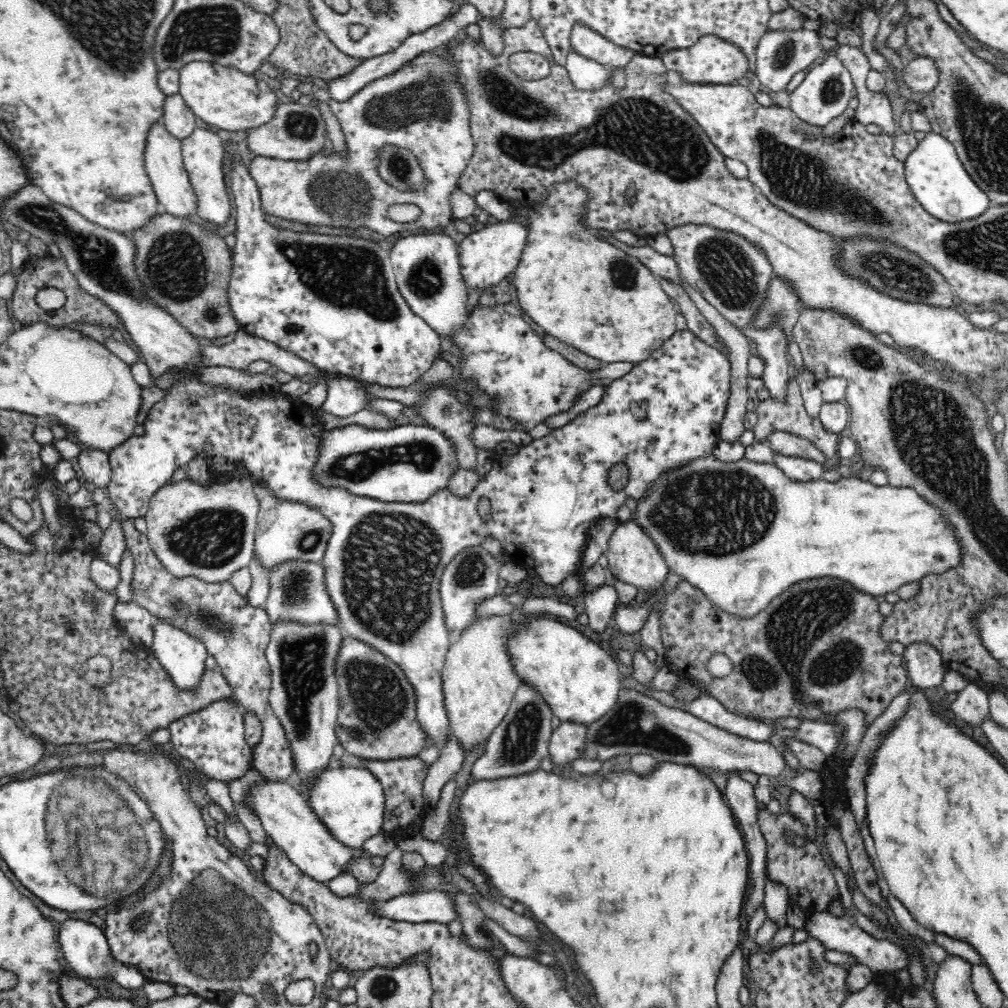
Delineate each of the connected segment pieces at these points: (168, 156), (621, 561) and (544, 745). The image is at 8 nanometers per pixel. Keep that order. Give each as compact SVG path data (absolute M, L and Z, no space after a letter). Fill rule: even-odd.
M161 121L154 122L146 132L142 161L144 161L142 165L145 166L146 175L152 183L152 189L156 193L158 204L164 208L164 212L178 217L192 216L196 210L196 195L192 191L192 183L184 167L181 140L170 134Z
M630 519L626 522L621 522L614 528L614 532L608 538L608 550L605 553L607 556L608 566L612 570L613 575L622 582L633 584L646 592L656 592L660 590L662 582L668 576L669 566L659 551L658 545L650 538L649 534Z
M521 683L503 721L492 731L485 742L484 754L479 757L472 768L472 780L494 780L526 774L540 769L540 762L549 754L549 740L553 732L551 725L554 713L538 693Z

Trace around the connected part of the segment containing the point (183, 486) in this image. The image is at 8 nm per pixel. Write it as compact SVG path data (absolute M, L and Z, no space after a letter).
M234 476L225 487L215 487L212 485L204 486L194 481L191 478L182 480L168 480L154 492L154 496L150 499L149 510L147 511L145 520L147 523L147 537L151 544L151 549L156 553L156 556L162 561L162 564L174 575L180 578L186 576L194 576L204 582L224 582L229 575L240 568L249 566L255 552L255 532L257 529L257 519L259 514L259 504L256 494L253 491L253 481L248 476Z

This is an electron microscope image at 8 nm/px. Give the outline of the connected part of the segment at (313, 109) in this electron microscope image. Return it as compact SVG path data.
M297 101L276 104L272 120L246 130L246 146L249 152L254 152L256 156L291 161L306 160L314 152L320 152L324 148L324 140L326 140L326 122L318 107Z

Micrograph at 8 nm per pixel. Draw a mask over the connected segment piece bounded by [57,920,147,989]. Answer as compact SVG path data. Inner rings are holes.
M66 920L60 924L57 932L57 940L61 948L63 963L73 973L87 979L98 979L102 981L113 980L122 988L140 988L147 978L135 967L130 964L117 962L104 933L102 922L84 922L84 920Z

